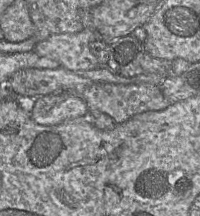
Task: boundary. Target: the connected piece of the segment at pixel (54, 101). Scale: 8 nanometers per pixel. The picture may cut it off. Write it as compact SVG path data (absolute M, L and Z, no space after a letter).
M62 92L34 98L30 115L37 124L52 126L70 119L89 117L89 110L82 98Z

